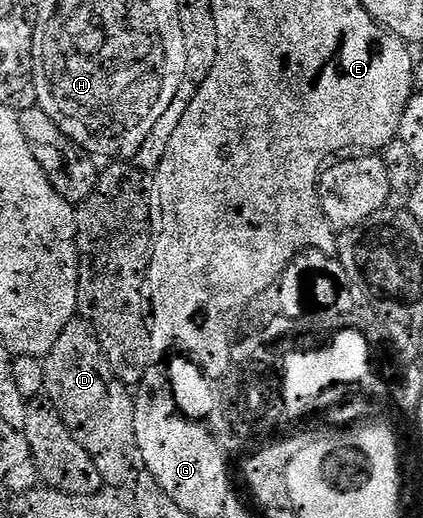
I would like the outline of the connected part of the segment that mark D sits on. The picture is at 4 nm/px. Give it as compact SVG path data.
M79 317L72 319L62 329L62 337L54 341L54 349L43 356L44 364L44 395L56 406L66 429L90 453L94 461L94 469L102 473L102 481L112 489L120 489L124 482L133 476L138 467L138 452L136 449L136 438L134 437L134 398L133 392L114 377L110 369L110 361L106 361L106 353L98 341L98 337L92 331L92 327L86 320Z

